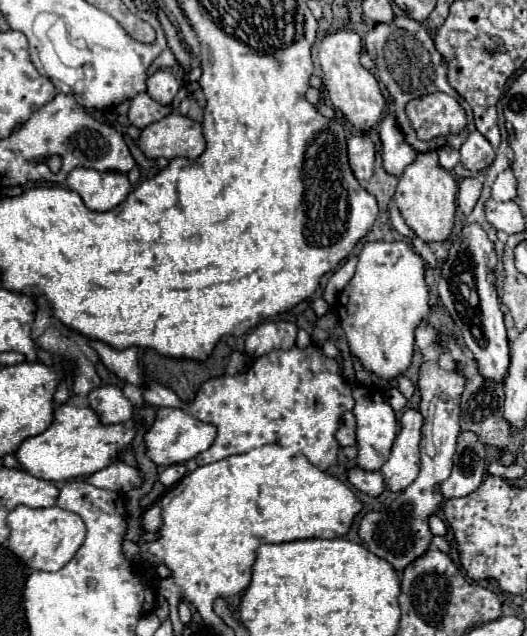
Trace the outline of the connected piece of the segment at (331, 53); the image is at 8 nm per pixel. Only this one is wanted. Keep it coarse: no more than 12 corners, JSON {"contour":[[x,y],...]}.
{"contour":[[348,30],[320,44],[322,84],[360,132],[386,106],[362,68],[360,36]]}

